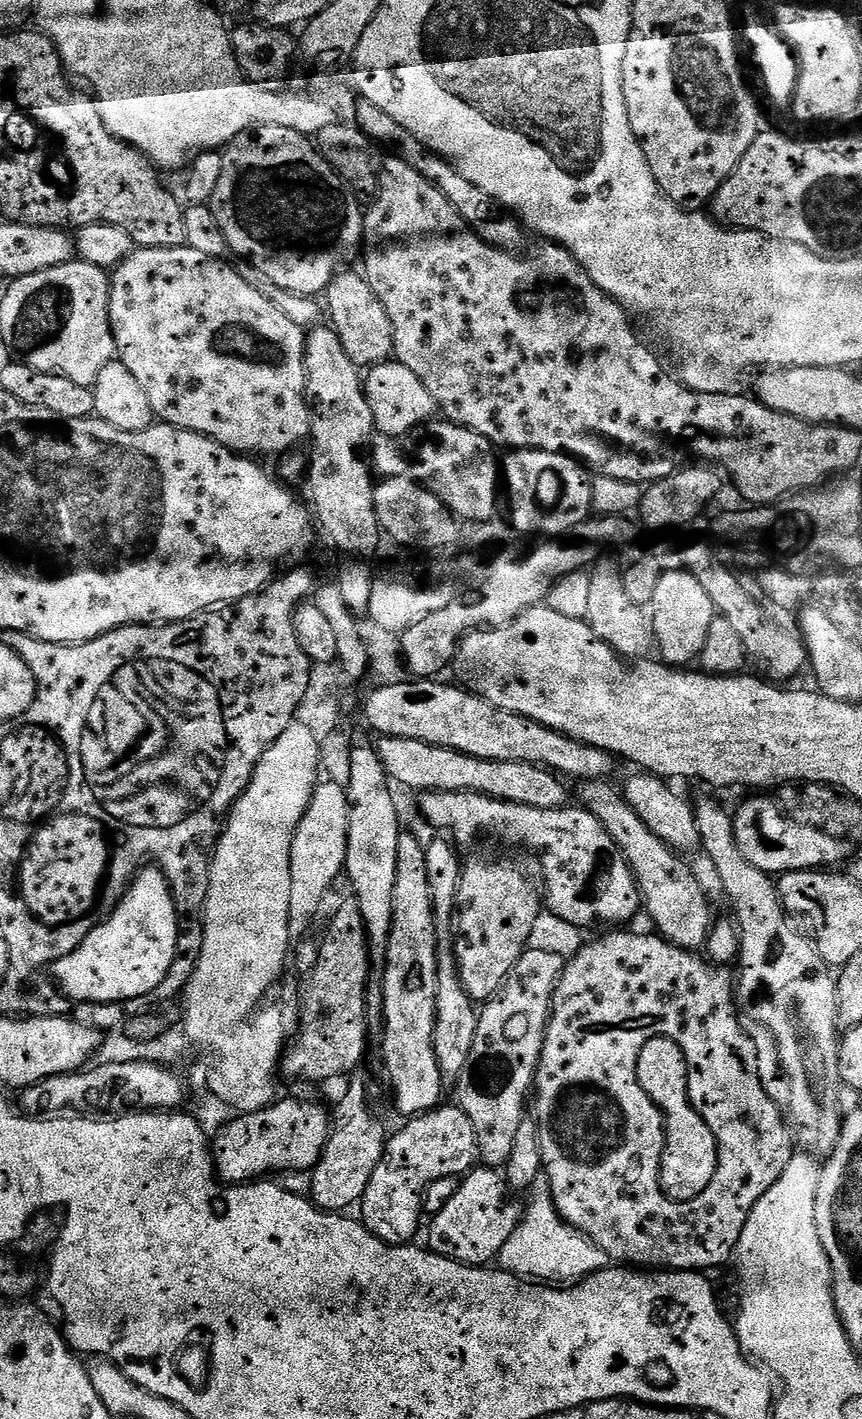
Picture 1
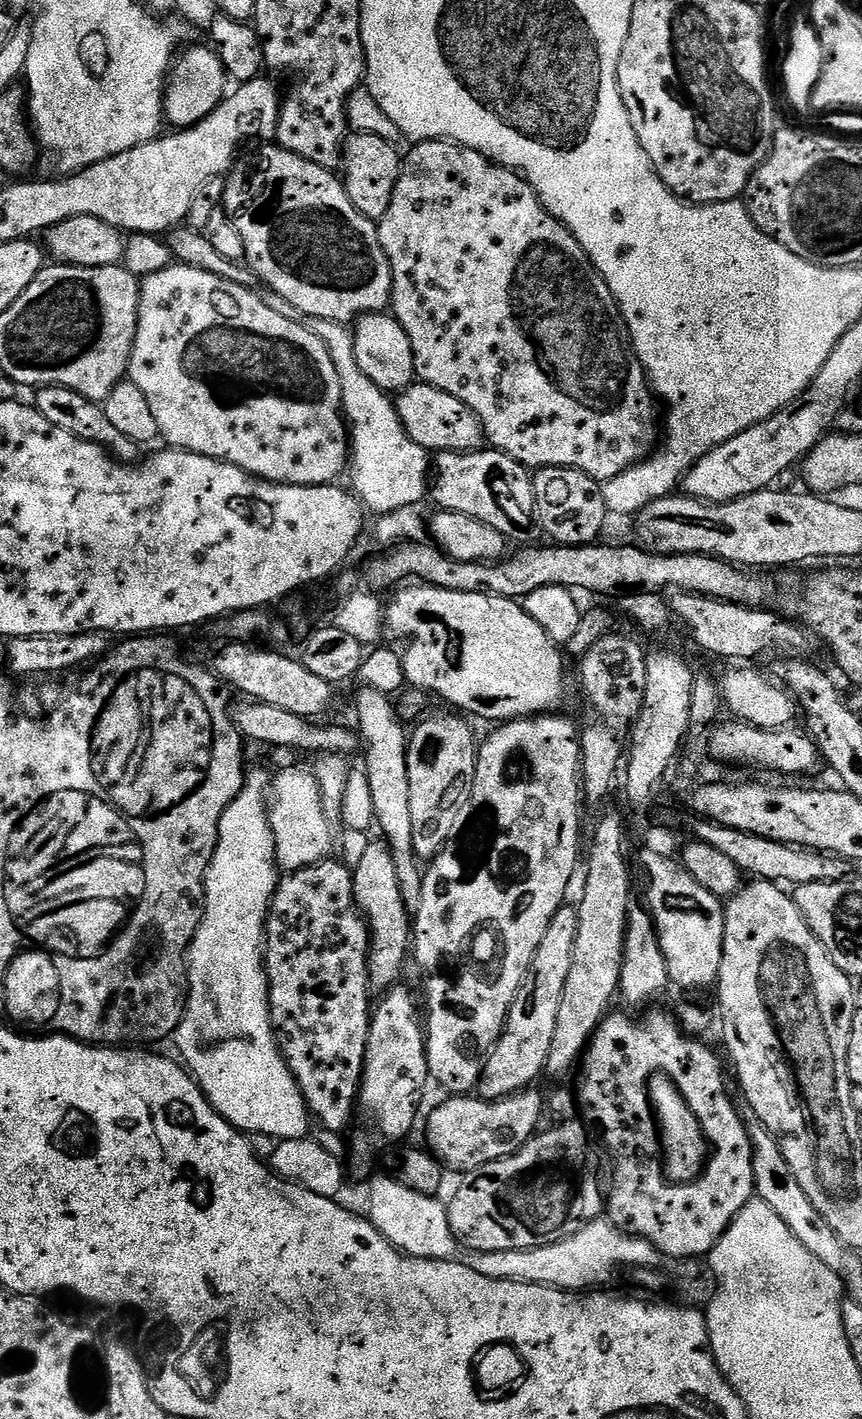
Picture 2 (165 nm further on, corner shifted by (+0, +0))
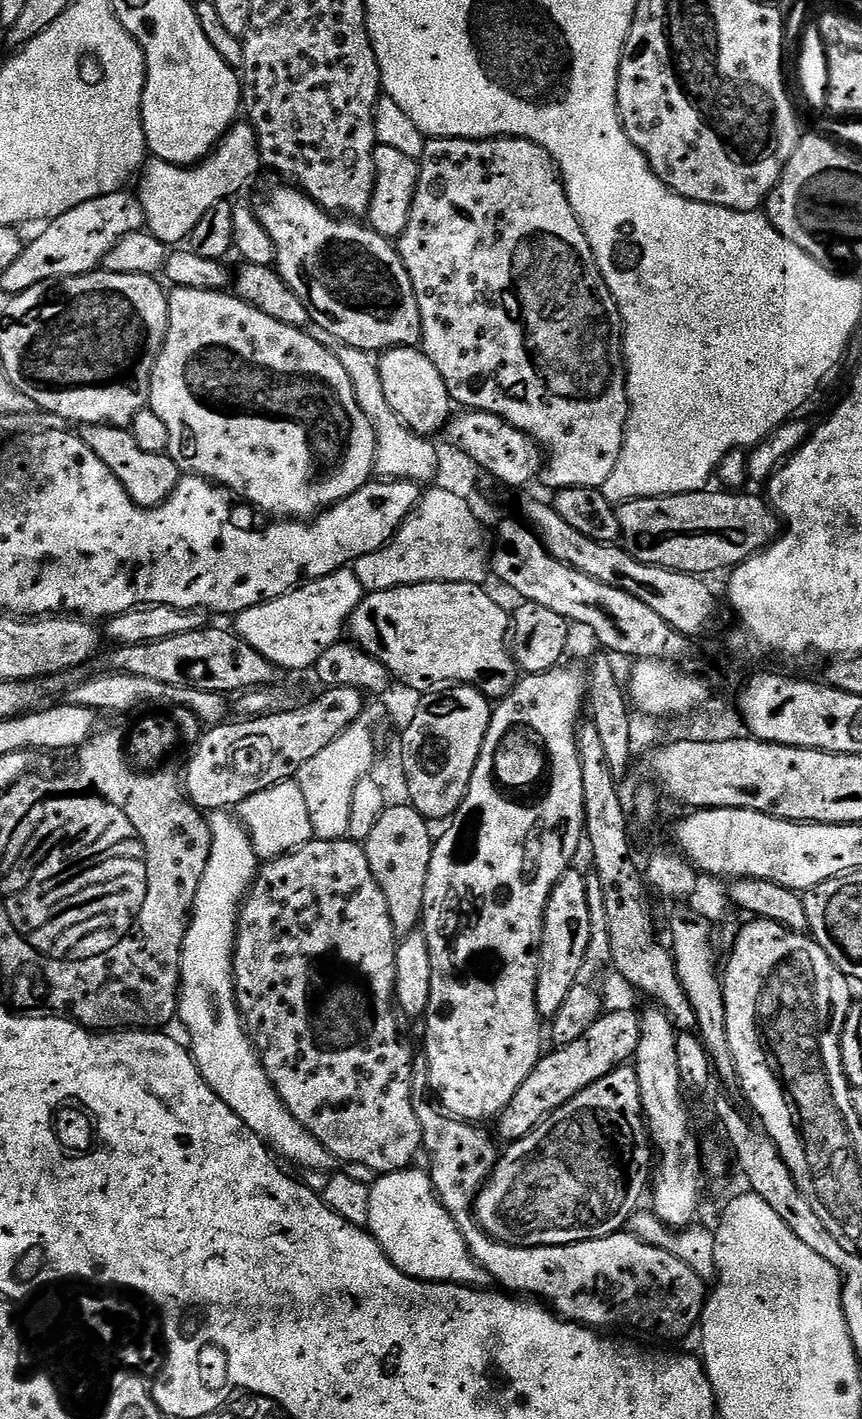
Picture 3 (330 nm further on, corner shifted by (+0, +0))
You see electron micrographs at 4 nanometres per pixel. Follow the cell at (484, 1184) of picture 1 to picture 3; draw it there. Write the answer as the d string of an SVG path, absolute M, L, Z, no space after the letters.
M621 1066L614 1069L606 1078L598 1078L586 1090L582 1090L570 1102L566 1102L558 1110L554 1110L530 1134L521 1140L513 1140L503 1149L502 1155L497 1159L496 1167L488 1174L488 1179L483 1181L482 1187L476 1193L474 1201L474 1215L480 1224L481 1230L495 1240L504 1244L511 1244L513 1248L545 1248L546 1246L562 1246L563 1244L577 1244L583 1240L597 1240L603 1236L613 1236L621 1231L631 1221L632 1213L641 1207L640 1199L644 1196L650 1184L650 1169L654 1164L654 1148L650 1143L648 1127L645 1124L642 1098L639 1094L638 1078L632 1066Z

